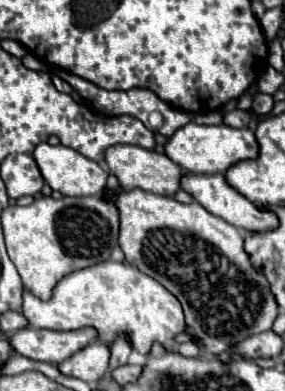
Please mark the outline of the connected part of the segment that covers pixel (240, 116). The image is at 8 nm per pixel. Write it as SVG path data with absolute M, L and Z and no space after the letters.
M232 110L232 112L228 112L228 114L224 116L224 122L226 122L228 126L232 126L232 128L244 128L244 126L248 126L250 118L252 118L252 114L250 114L250 112Z

